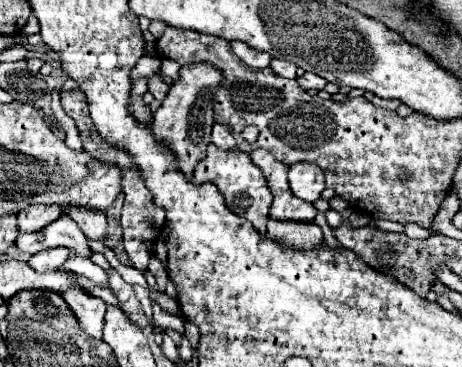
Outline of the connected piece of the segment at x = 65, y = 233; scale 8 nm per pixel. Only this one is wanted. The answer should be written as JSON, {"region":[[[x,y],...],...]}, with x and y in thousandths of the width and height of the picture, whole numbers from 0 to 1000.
{"region":[[[134,583],[126,599],[104,610],[104,621],[95,621],[95,632],[74,632],[69,643],[39,643],[35,670],[65,692],[134,670],[134,676],[147,676],[165,698],[177,698],[177,703],[199,698],[190,649],[182,643],[182,632],[173,632],[165,605],[143,583]]]}

